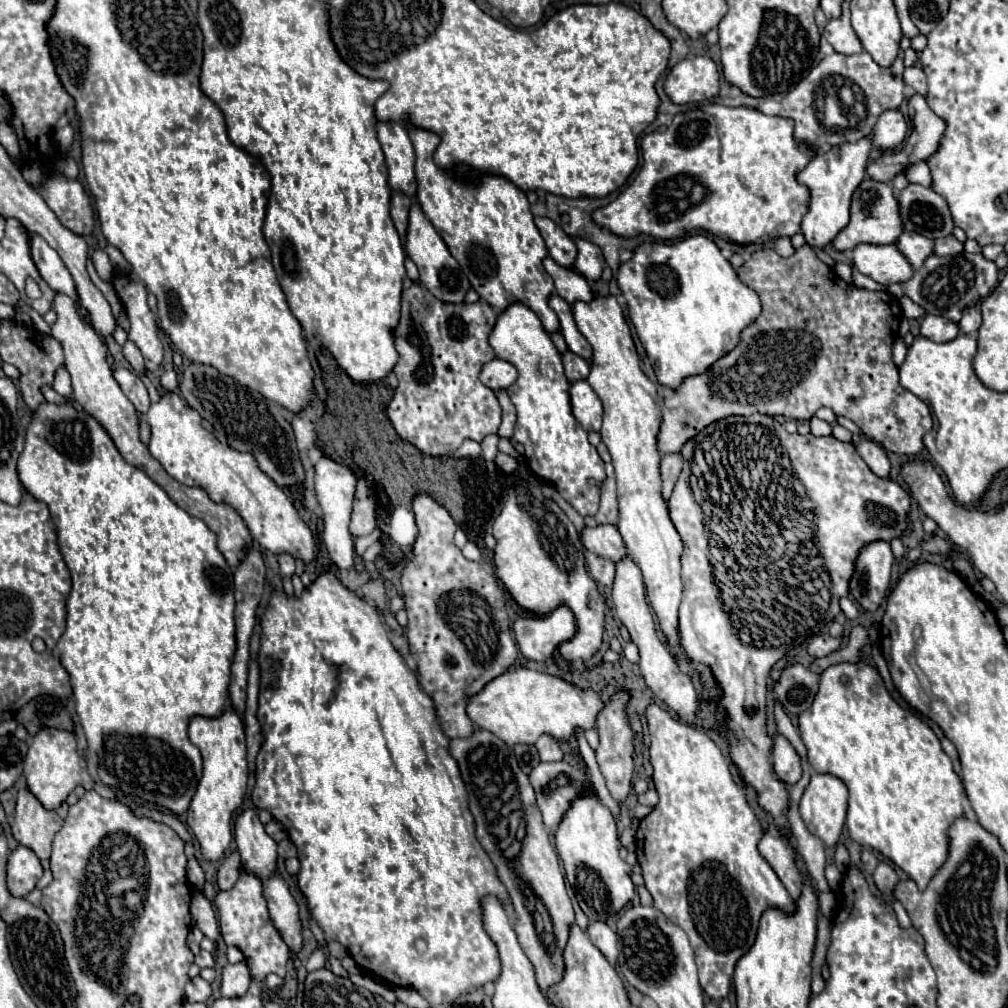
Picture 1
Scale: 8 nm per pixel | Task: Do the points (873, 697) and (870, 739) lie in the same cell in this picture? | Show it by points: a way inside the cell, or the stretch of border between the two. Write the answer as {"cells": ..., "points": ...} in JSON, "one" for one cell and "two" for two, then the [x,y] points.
{"cells":"one","points":[[873,707],[860,711],[864,739]]}

